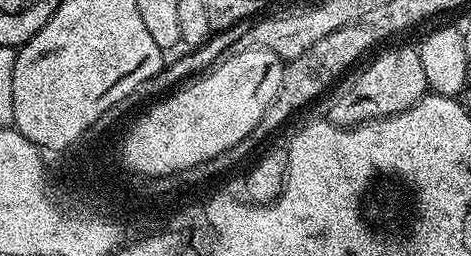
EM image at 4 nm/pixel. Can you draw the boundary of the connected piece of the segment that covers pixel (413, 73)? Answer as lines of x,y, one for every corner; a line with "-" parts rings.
414,45
382,50
378,51
380,54
364,70
356,69
350,77
334,87
335,99
331,102
329,118
335,125
350,128
360,126
363,122
372,122
374,118
399,114
402,110
416,106
423,95
428,93
425,67
421,64
421,56

